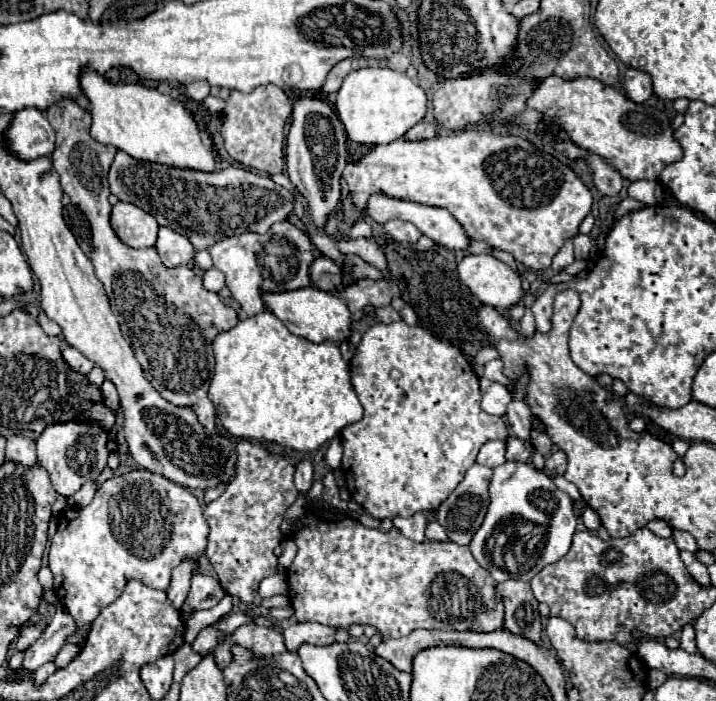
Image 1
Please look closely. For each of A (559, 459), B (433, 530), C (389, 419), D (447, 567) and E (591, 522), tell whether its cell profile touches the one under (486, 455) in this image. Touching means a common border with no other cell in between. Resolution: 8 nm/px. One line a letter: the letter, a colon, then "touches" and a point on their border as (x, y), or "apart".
A: apart
B: apart
C: touches (485, 443)
D: apart
E: apart

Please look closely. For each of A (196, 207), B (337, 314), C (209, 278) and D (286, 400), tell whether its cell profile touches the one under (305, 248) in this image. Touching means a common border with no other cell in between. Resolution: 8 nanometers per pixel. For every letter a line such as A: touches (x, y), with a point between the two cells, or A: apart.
A: touches (247, 231)
B: touches (280, 292)
C: touches (223, 275)
D: touches (258, 313)

